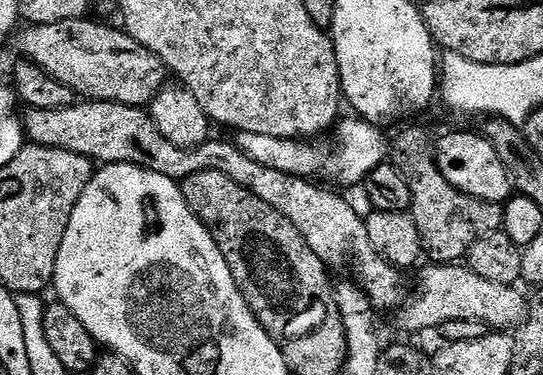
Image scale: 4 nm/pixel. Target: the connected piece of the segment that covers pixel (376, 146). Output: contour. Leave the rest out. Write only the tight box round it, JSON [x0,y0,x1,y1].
[237,117,389,188]

